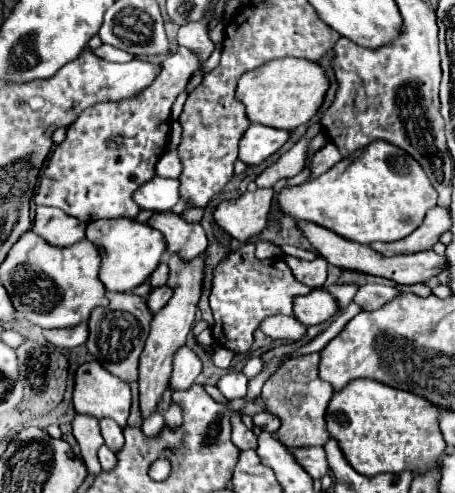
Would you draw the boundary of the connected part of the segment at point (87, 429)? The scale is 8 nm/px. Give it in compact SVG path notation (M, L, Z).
M76 414L72 426L74 426L74 438L78 440L80 450L82 450L84 464L86 464L88 472L96 476L100 472L98 450L104 444L104 440L100 436L100 426L98 426L98 422L94 422L94 418L82 416L82 414Z

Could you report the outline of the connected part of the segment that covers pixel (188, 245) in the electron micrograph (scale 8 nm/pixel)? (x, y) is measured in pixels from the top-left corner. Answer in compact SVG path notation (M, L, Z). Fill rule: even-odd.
M160 212L152 216L148 226L160 230L166 240L166 252L180 256L184 262L192 262L208 246L204 228L200 224L184 222L178 214Z

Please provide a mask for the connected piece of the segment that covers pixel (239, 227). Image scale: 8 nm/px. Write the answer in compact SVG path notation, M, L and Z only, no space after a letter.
M258 188L256 192L244 192L240 198L224 200L216 208L216 224L240 242L252 240L266 226L272 196L272 188Z

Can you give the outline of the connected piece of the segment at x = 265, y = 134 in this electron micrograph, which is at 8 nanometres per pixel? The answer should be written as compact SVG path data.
M250 124L240 138L238 144L238 160L248 166L256 166L264 162L270 154L280 150L280 146L288 140L286 130L266 128L262 124Z

